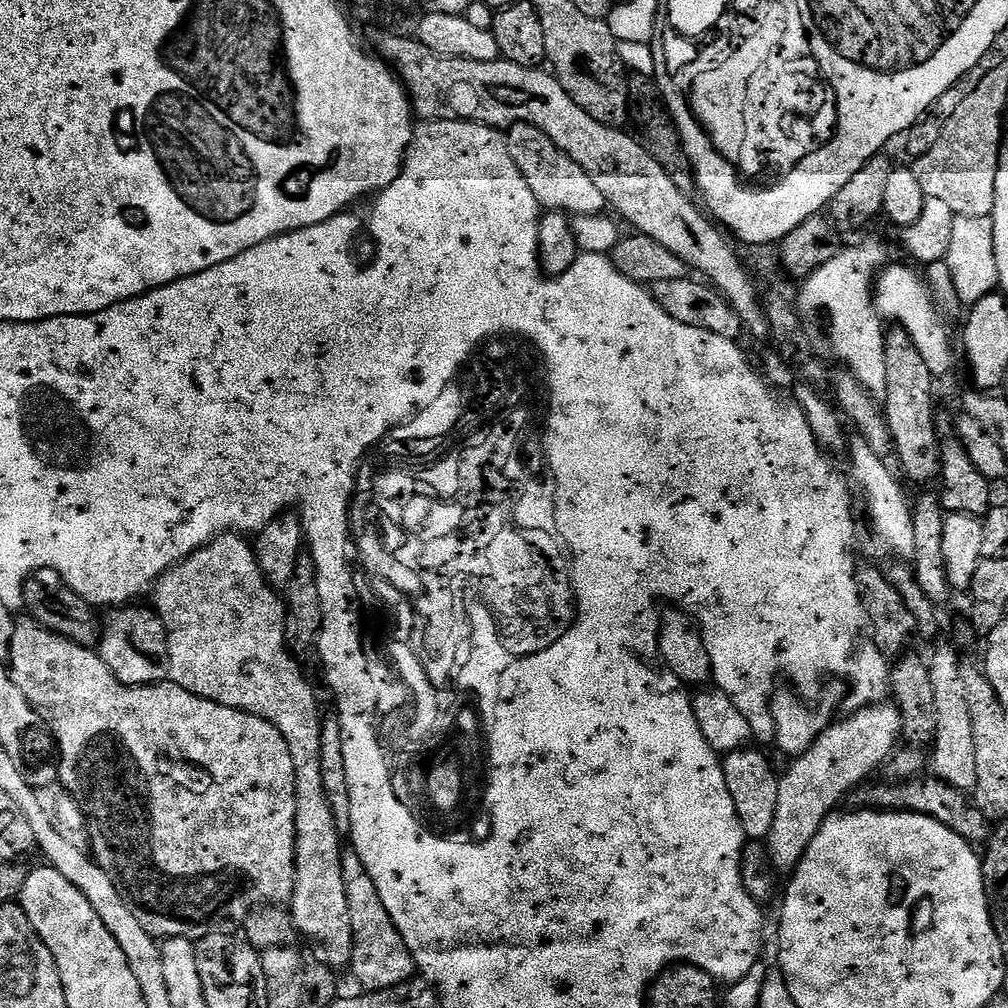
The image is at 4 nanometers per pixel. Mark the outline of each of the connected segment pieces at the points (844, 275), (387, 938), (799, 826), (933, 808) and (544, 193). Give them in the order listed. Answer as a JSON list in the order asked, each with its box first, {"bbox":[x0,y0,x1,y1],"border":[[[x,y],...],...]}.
[{"bbox":[796,238,888,398],"border":[[[874,238],[864,241],[861,245],[847,245],[826,262],[825,266],[820,266],[801,283],[798,302],[796,301],[801,315],[820,312],[827,314],[828,342],[833,354],[875,398],[882,398],[886,392],[886,332],[874,312],[871,281],[887,258],[888,250],[885,244]]]},{"bbox":[342,850,416,992],"border":[[[354,850],[344,852],[342,878],[349,903],[351,930],[354,931],[350,973],[352,972],[362,986],[361,989],[378,992],[413,979],[416,972],[413,956],[399,934],[397,926],[394,925],[393,918],[387,913],[369,871],[363,866],[361,858]]]},{"bbox":[766,702,904,873],"border":[[[892,702],[870,704],[867,708],[857,708],[845,720],[837,724],[829,723],[814,743],[800,756],[791,761],[792,764],[780,776],[778,786],[778,811],[774,814],[774,826],[770,826],[770,834],[766,841],[768,861],[777,873],[791,873],[800,864],[806,854],[810,842],[814,842],[814,834],[826,822],[826,818],[837,811],[840,799],[851,788],[859,789],[871,772],[889,763],[890,757],[897,751],[896,739],[901,739],[904,730],[904,718],[899,708]]]},{"bbox":[859,778,990,846],"border":[[[920,778],[915,782],[905,783],[908,784],[905,788],[865,787],[863,791],[859,793],[859,795],[861,794],[860,800],[864,803],[861,805],[867,806],[872,810],[917,812],[920,816],[929,816],[938,822],[942,822],[942,826],[954,830],[962,839],[968,841],[969,844],[973,846],[983,845],[990,836],[988,820],[984,817],[985,809],[981,807],[969,793],[959,792],[954,786],[950,786],[946,782],[935,778],[929,778],[929,780],[924,779],[925,778]]]},{"bbox":[506,124,606,216],"border":[[[515,124],[507,129],[506,139],[510,158],[514,158],[514,166],[526,178],[526,186],[530,186],[530,194],[540,203],[541,209],[549,212],[566,212],[569,216],[598,216],[605,211],[606,205],[602,193],[590,182],[586,170],[571,160],[542,130],[529,124]]]}]

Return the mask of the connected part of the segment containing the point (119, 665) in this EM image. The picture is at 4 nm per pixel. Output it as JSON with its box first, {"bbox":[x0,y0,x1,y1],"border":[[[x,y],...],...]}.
{"bbox":[98,606,171,688],"border":[[[120,606],[102,620],[102,635],[98,646],[110,671],[130,688],[163,684],[171,677],[168,631],[151,607]]]}

